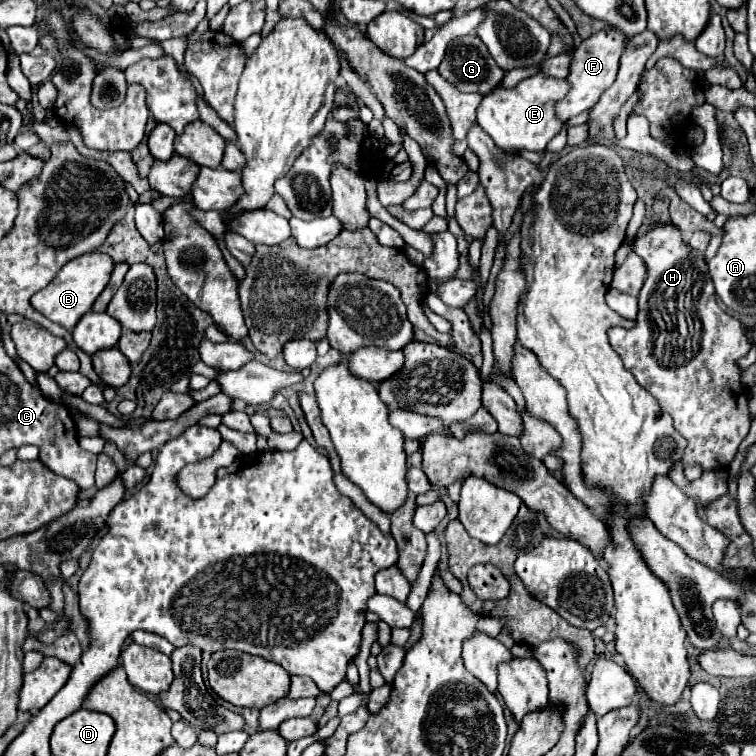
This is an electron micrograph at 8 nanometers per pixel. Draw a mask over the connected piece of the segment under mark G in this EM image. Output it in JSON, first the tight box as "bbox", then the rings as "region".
{"bbox":[439,35,505,95],"region":[[[475,35],[455,39],[449,45],[447,55],[439,65],[439,73],[459,91],[473,91],[481,95],[491,93],[505,77],[505,73],[491,59],[487,47]]]}

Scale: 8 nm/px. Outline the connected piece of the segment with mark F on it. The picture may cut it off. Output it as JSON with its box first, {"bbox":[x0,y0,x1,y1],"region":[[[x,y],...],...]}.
{"bbox":[557,27,627,121],"region":[[[615,27],[601,29],[601,31],[593,33],[591,37],[587,37],[585,41],[581,41],[577,51],[573,53],[571,73],[567,77],[567,81],[571,83],[571,91],[567,93],[567,97],[563,101],[557,103],[557,117],[561,121],[567,121],[573,115],[579,115],[579,113],[591,109],[595,105],[595,101],[599,101],[603,91],[613,85],[613,81],[617,77],[617,69],[619,69],[619,57],[625,49],[625,41],[627,41],[627,37],[623,35],[623,31],[615,29]]]}

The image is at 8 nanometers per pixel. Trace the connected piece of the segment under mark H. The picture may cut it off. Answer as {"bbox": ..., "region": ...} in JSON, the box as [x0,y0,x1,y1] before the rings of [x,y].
{"bbox":[607,223,751,471],"region":[[[667,223],[653,225],[635,239],[635,253],[647,265],[647,281],[639,293],[637,325],[633,329],[611,327],[607,331],[609,343],[621,357],[625,369],[633,373],[643,389],[657,397],[661,409],[673,417],[675,429],[687,437],[689,445],[683,463],[697,463],[705,471],[727,469],[751,425],[747,395],[741,385],[741,369],[735,365],[735,361],[751,349],[745,327],[719,305],[703,253],[683,241],[679,227]]]}

